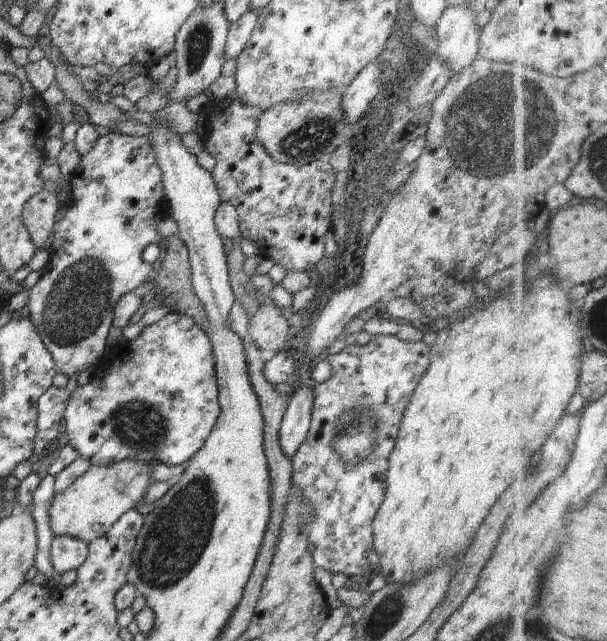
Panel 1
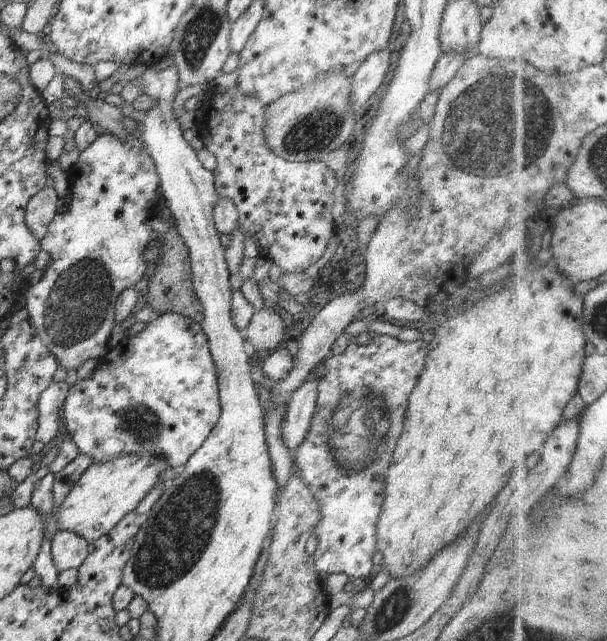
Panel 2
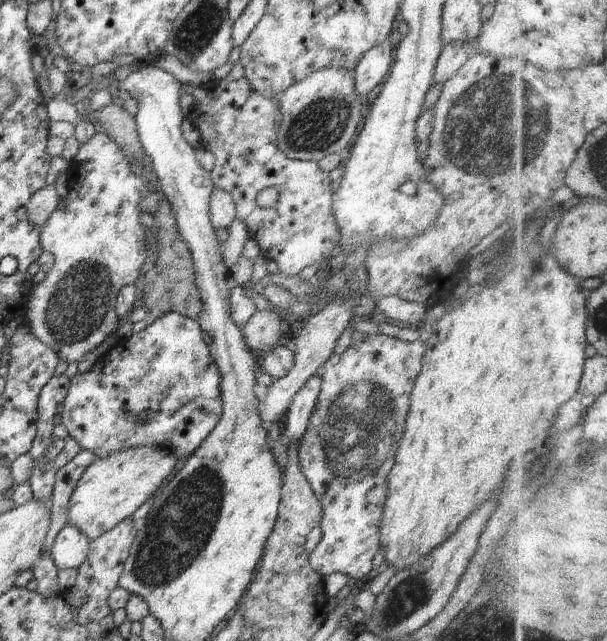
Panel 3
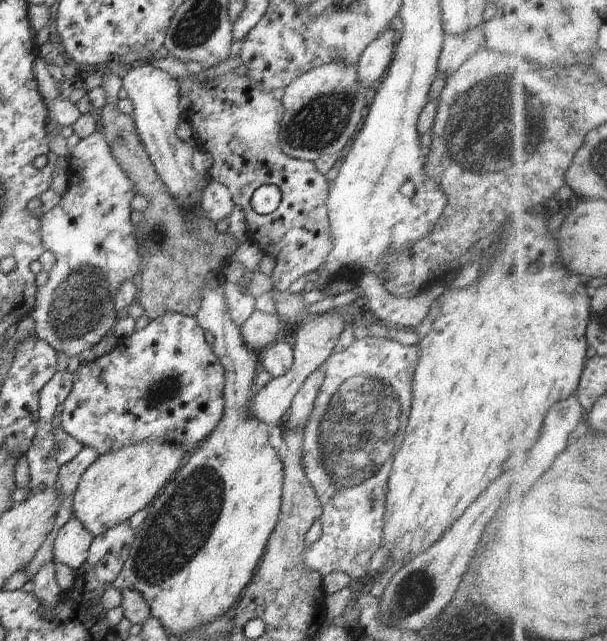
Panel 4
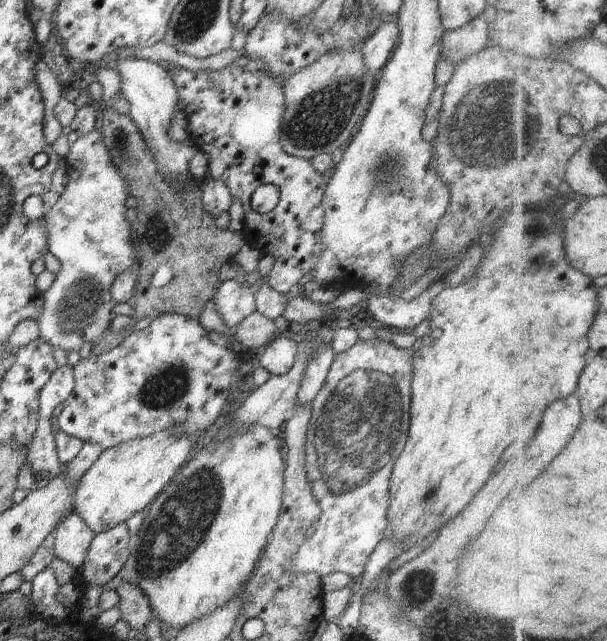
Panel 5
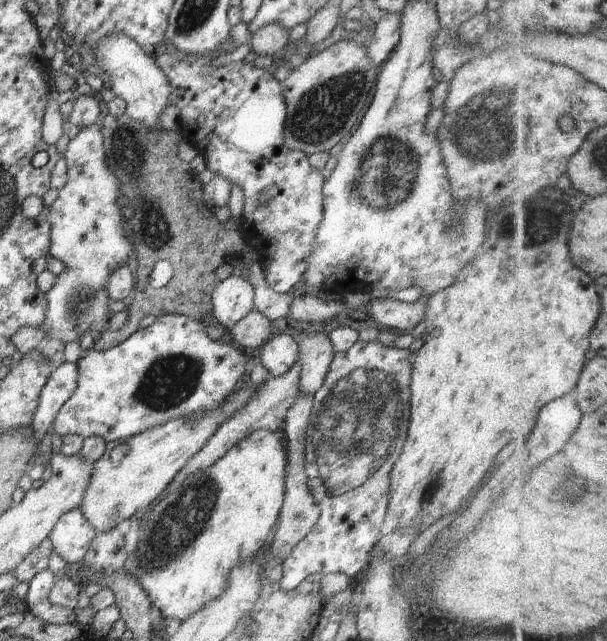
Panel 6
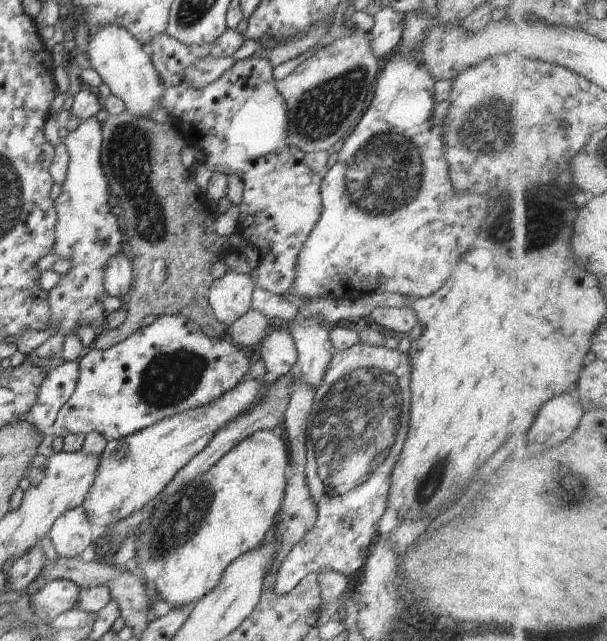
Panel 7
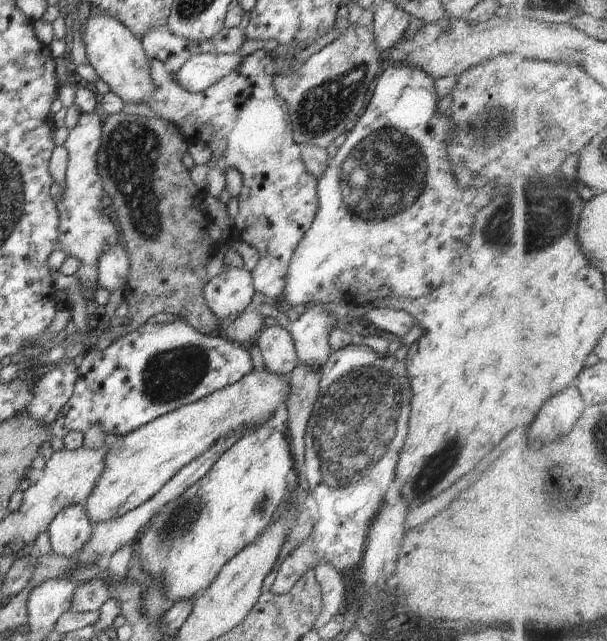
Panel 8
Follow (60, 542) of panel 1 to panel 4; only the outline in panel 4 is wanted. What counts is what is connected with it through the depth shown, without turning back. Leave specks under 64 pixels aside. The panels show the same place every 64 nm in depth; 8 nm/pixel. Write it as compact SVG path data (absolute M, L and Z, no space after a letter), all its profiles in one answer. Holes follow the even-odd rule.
M73 516L57 532L52 552L53 562L79 569L86 562L92 540L92 533L84 530L82 522Z

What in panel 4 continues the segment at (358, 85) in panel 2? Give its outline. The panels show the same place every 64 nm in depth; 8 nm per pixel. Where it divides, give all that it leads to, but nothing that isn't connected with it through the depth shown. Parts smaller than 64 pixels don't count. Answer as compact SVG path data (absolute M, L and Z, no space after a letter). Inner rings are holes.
M388 28L372 44L366 46L357 62L358 80L366 91L378 85L378 79L388 70L395 53L394 31Z

